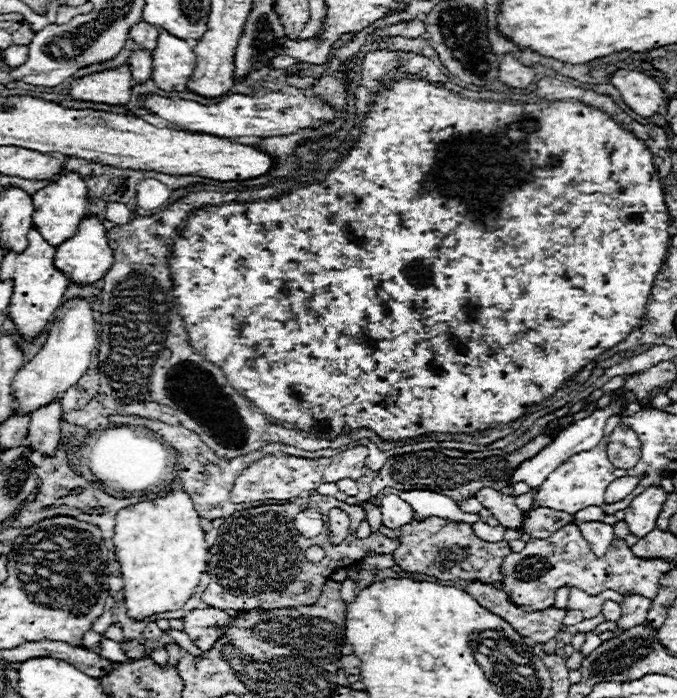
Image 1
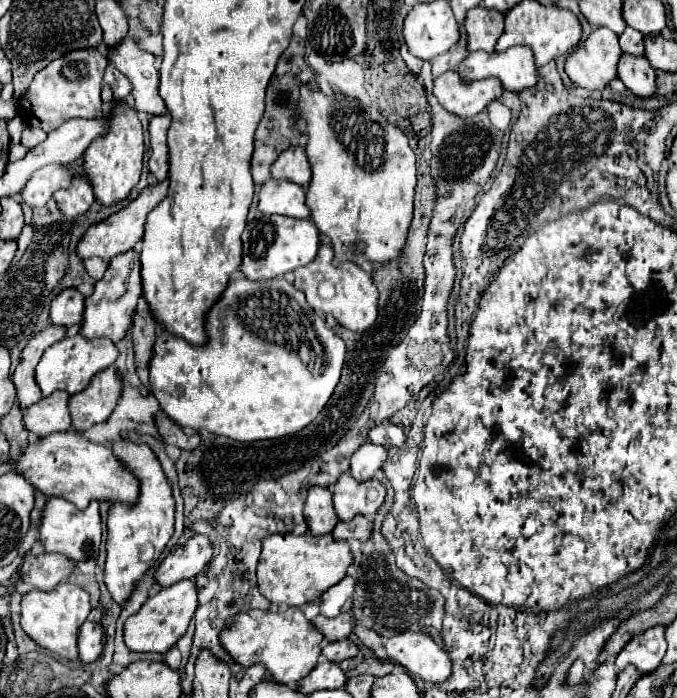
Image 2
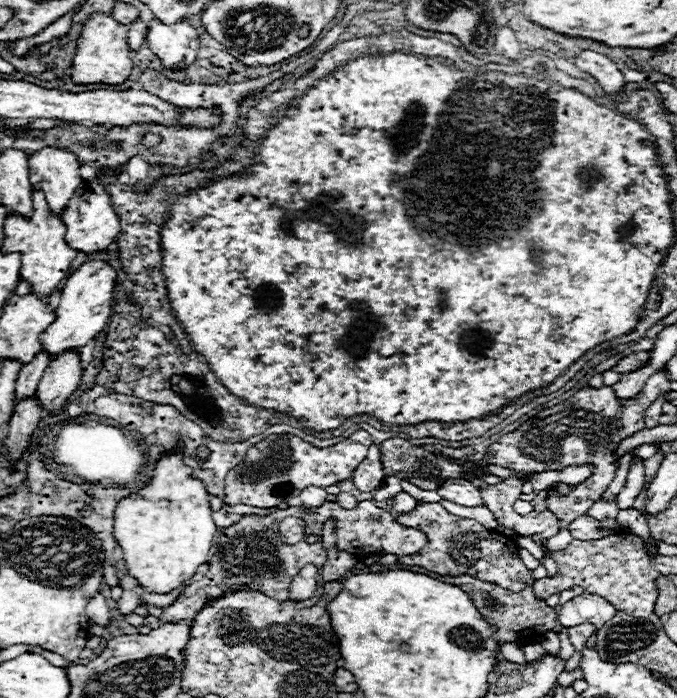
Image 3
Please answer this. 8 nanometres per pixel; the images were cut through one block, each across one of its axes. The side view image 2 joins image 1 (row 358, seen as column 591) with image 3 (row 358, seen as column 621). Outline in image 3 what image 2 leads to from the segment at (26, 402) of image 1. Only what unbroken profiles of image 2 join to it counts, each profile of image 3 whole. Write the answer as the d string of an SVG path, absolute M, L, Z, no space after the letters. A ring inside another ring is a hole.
M102 260L80 266L66 280L66 284L62 288L62 296L60 296L60 306L56 310L56 320L42 334L40 350L46 352L50 356L50 360L58 358L64 352L78 352L104 330L104 326L110 318L114 280L116 280L116 270L108 262L102 262Z

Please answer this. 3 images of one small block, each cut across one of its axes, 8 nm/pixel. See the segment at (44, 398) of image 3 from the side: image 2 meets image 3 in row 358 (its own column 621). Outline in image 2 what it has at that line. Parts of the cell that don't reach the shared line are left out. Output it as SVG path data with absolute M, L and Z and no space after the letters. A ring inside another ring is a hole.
M622 54L618 62L618 78L636 96L652 96L656 90L656 70L644 56Z

